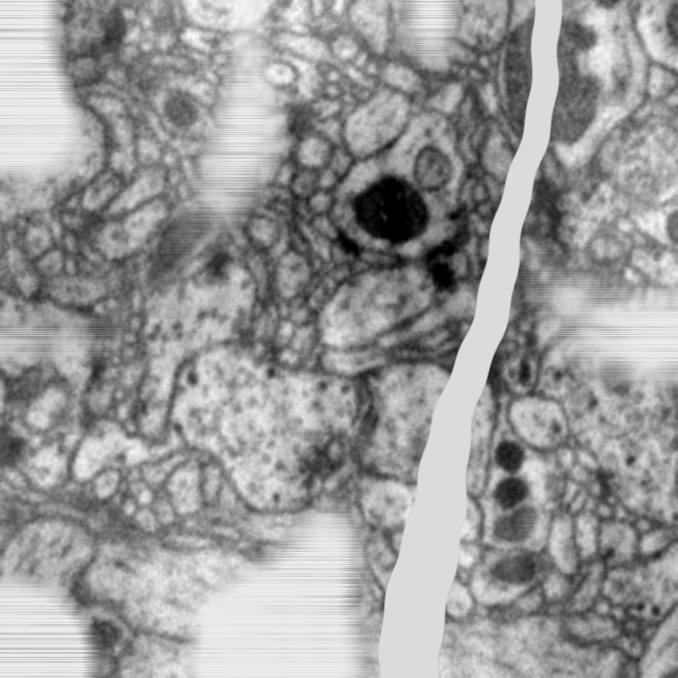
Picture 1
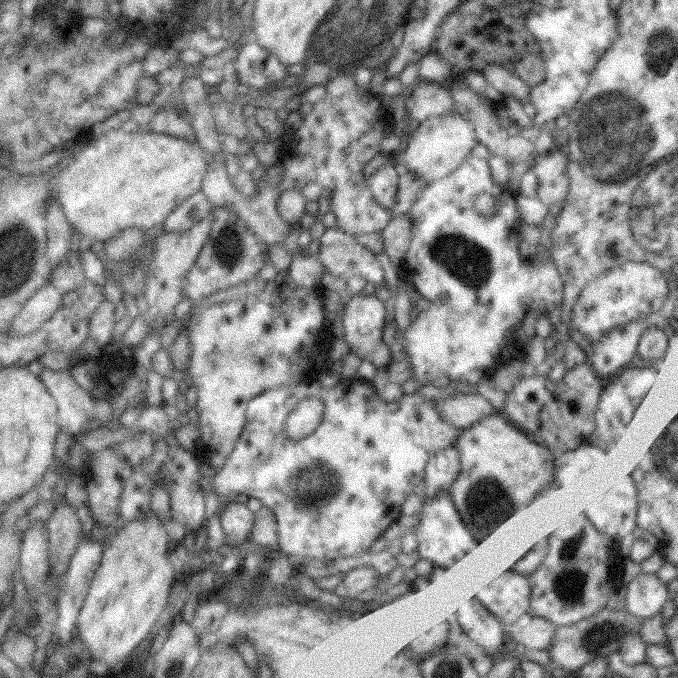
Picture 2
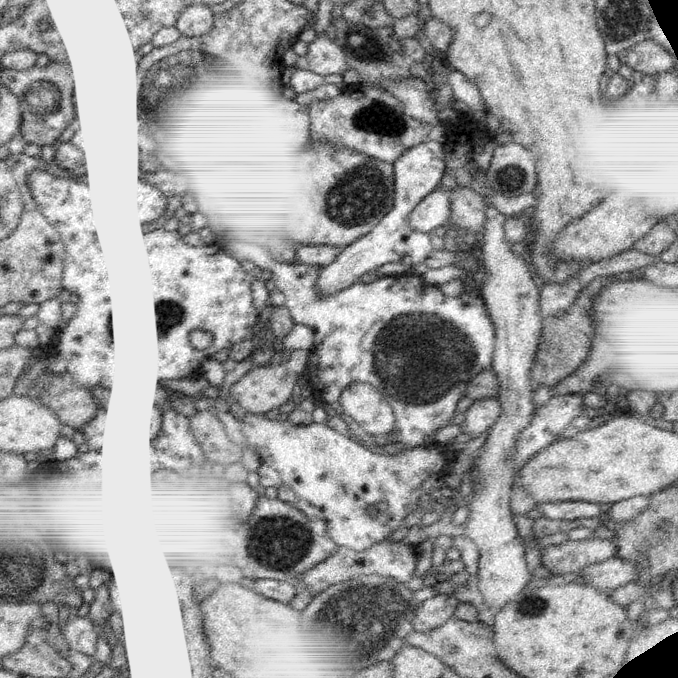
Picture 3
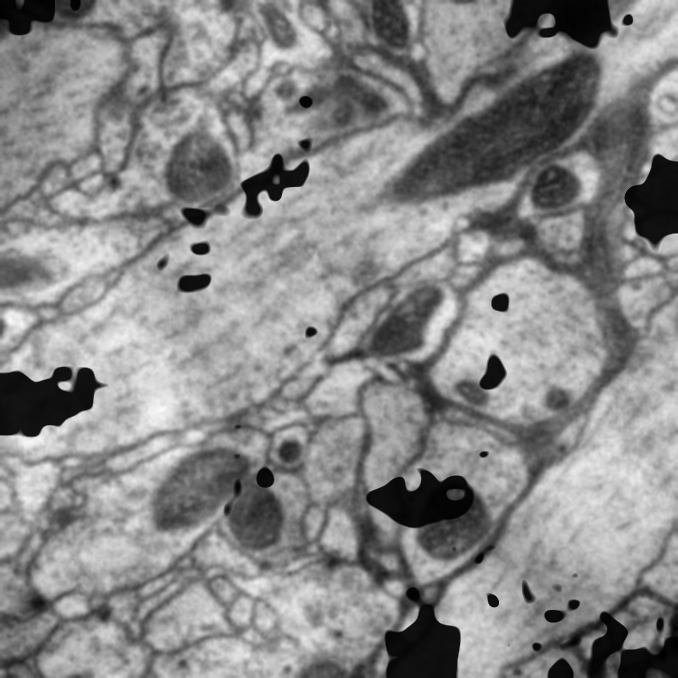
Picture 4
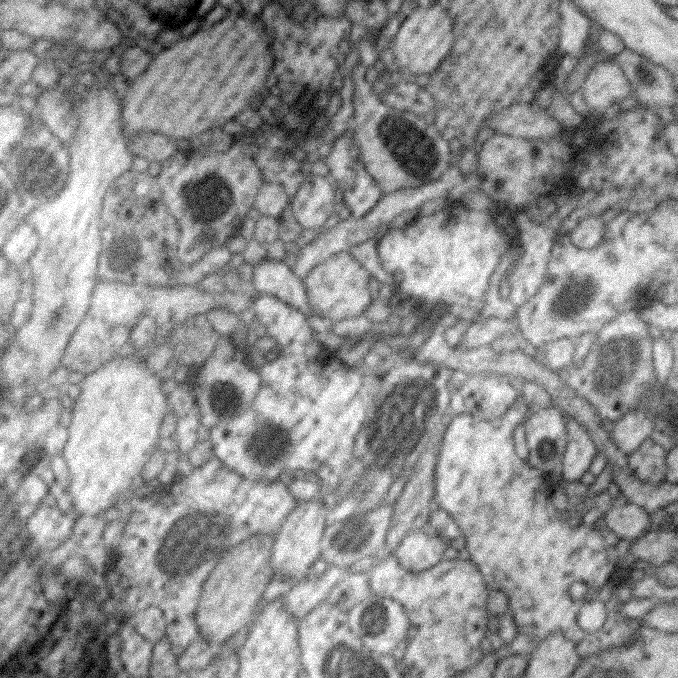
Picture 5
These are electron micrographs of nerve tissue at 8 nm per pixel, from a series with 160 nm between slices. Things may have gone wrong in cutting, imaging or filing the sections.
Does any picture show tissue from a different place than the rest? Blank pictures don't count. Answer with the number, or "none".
4

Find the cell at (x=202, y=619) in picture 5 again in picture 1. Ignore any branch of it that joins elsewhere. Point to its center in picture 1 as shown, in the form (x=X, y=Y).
(x=162, y=675)

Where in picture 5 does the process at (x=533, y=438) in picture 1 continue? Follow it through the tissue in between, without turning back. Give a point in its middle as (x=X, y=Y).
(x=546, y=431)

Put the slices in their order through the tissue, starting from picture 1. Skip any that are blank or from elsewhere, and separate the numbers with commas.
1, 2, 3, 5

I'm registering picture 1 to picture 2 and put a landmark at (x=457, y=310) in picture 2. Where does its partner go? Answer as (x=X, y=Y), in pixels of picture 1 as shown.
(x=391, y=269)

